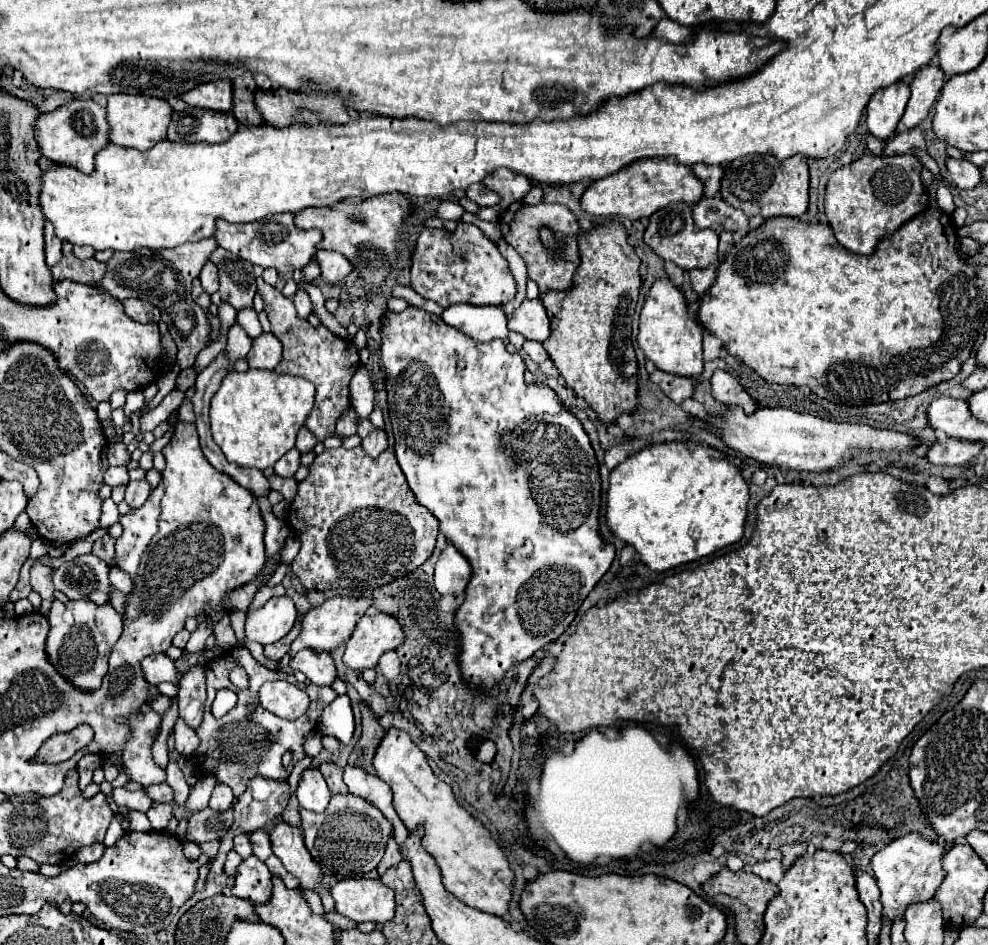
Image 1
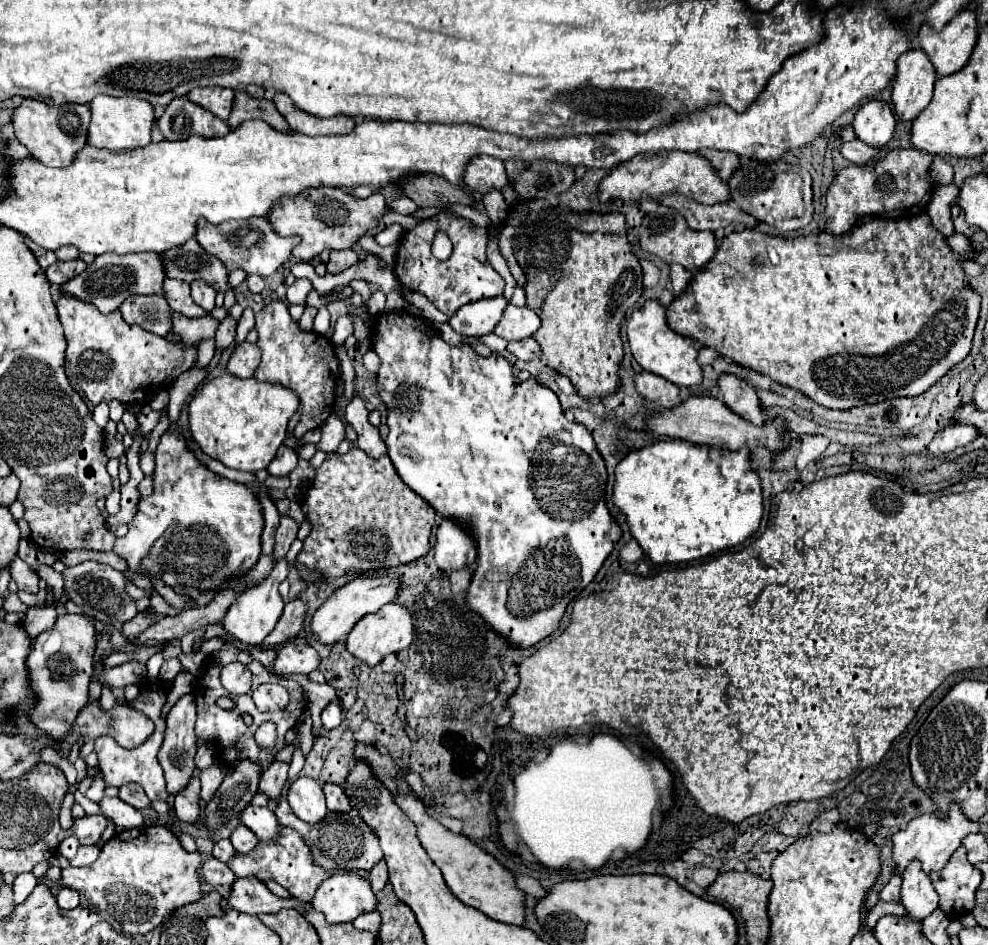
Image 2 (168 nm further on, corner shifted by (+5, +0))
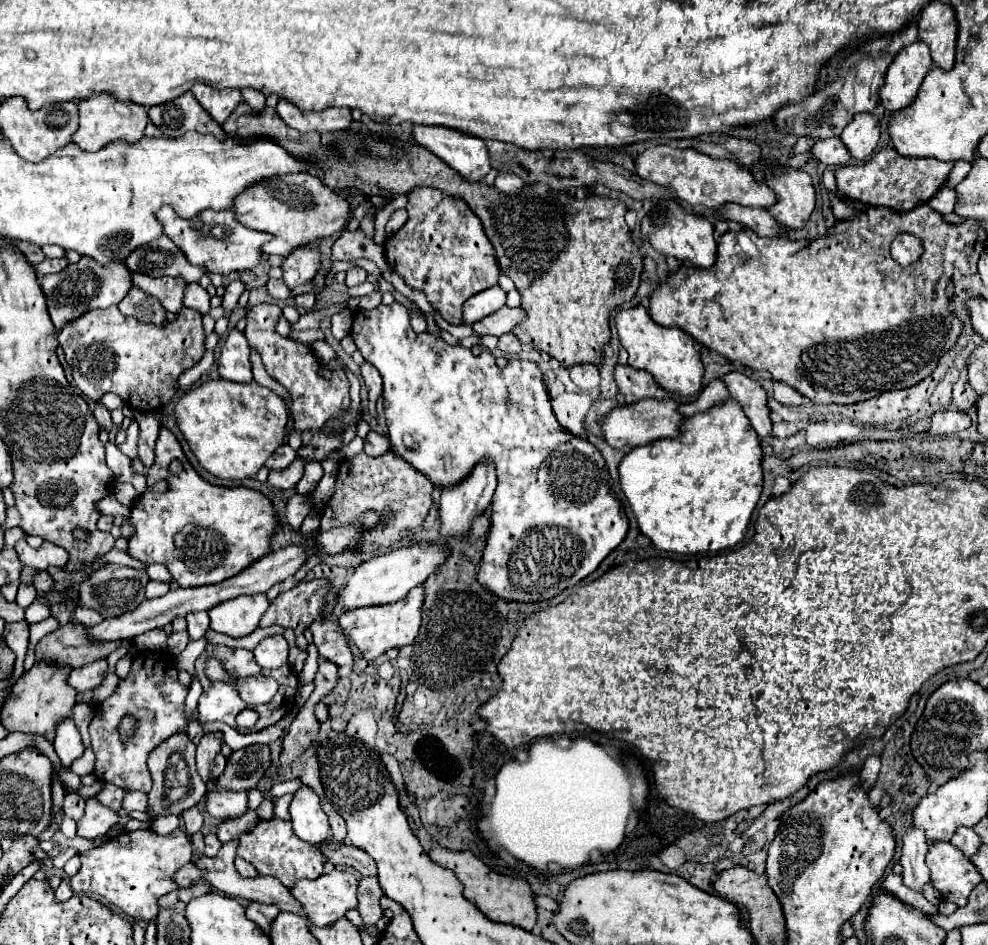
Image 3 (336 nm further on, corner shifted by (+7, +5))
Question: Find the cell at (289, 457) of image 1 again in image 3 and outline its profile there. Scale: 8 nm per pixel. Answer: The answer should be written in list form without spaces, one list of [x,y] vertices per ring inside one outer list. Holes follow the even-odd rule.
[[[284,443],[284,445],[280,445],[280,447],[268,457],[266,467],[268,467],[268,469],[278,469],[278,471],[282,471],[282,469],[286,469],[294,459],[296,459],[296,451],[294,451],[288,443]]]

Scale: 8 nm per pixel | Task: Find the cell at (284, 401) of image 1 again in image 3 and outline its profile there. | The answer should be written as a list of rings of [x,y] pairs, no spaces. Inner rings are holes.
[[[226,379],[202,383],[180,397],[174,407],[178,429],[198,463],[220,479],[256,477],[270,453],[284,441],[286,405],[268,387],[252,383],[234,383]]]

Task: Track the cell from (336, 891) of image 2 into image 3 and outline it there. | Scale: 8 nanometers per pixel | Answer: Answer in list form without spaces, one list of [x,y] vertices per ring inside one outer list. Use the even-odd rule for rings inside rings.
[[[332,871],[314,881],[298,881],[292,885],[290,893],[302,905],[306,917],[316,927],[324,927],[356,907],[356,885],[356,875],[348,871]]]

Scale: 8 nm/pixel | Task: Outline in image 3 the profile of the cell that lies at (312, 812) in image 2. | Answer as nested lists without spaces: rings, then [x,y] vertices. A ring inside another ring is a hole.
[[[302,787],[292,803],[290,803],[290,815],[292,815],[292,831],[298,839],[310,843],[310,845],[322,845],[330,839],[330,825],[328,817],[322,813],[318,795]]]

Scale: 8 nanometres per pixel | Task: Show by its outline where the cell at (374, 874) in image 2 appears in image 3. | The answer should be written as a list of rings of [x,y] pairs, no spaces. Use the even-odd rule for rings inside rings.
[[[362,877],[358,881],[358,913],[368,927],[376,927],[378,919],[382,917],[380,909],[380,899],[382,899],[382,889],[378,885],[378,877]]]

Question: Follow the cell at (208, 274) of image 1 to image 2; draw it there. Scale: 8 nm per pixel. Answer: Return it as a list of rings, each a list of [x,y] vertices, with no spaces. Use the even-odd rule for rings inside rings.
[[[202,280],[192,282],[192,298],[206,312],[210,312],[214,308],[214,296],[216,296],[216,292],[214,292],[214,288],[210,288],[208,282],[202,282]]]

